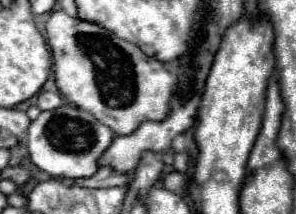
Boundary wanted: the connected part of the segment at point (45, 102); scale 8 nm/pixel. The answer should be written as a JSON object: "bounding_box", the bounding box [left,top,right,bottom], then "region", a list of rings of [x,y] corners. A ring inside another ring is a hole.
{"bounding_box":[38,91,62,111],"region":[[[42,91],[38,95],[38,109],[40,111],[52,111],[56,107],[62,105],[62,99],[60,99],[60,93],[54,93],[54,91]]]}

